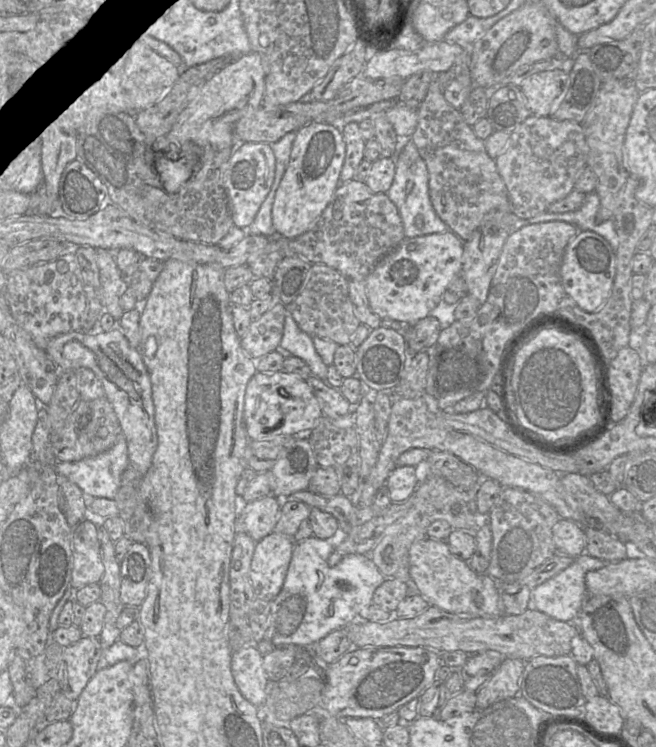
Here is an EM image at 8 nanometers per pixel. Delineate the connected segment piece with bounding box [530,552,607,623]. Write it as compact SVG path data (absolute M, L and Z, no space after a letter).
M584 552L574 559L566 569L562 570L544 583L538 585L531 591L531 607L551 618L575 623L579 615L583 601L587 597L585 576L589 571L598 570L607 565L607 562L595 558Z

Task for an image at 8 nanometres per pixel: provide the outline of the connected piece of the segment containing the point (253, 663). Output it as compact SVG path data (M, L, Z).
M255 644L232 652L231 656L231 672L239 692L259 709L265 703L269 689L263 657Z

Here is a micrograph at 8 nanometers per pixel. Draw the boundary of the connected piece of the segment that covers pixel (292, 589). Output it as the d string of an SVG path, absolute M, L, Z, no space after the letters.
M339 528L337 533L328 539L324 540L312 535L295 543L283 587L270 602L269 627L265 632L264 640L271 642L276 648L284 646L311 648L328 634L359 619L361 611L373 603L374 593L385 582L386 577L369 555L349 554L334 567L328 564L330 555L347 536L348 534Z

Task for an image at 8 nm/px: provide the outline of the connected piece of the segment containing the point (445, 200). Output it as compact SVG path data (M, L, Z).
M437 79L430 83L426 97L417 111L418 122L411 140L427 166L429 196L432 206L449 230L454 232L462 241L467 241L488 212L491 210L511 211L505 183L497 171L495 160L488 155L484 141L479 139L473 128L464 121L459 109L454 108L446 101L441 84Z

